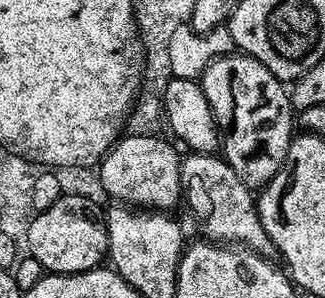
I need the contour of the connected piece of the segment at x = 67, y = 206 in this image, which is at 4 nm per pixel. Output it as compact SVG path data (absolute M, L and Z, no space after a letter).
M63 194L48 210L37 213L24 241L29 255L40 262L50 274L87 272L99 267L108 256L108 234L100 208L86 196Z

